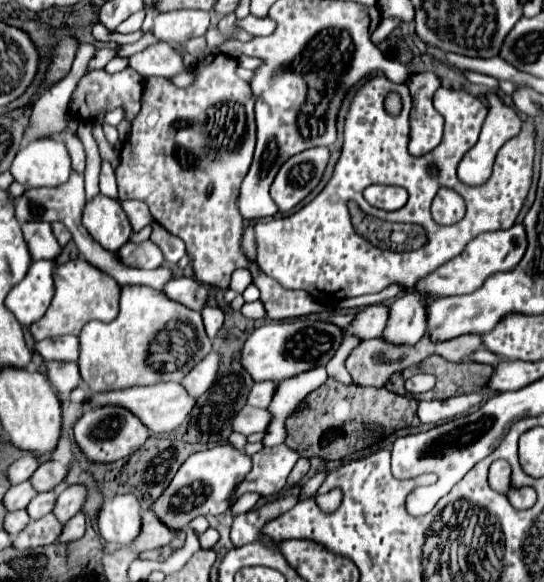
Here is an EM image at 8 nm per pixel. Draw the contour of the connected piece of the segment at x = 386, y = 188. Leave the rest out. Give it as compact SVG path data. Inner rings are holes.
M370 185L364 191L364 199L378 209L396 211L406 205L408 191L404 187L396 187L396 185Z

